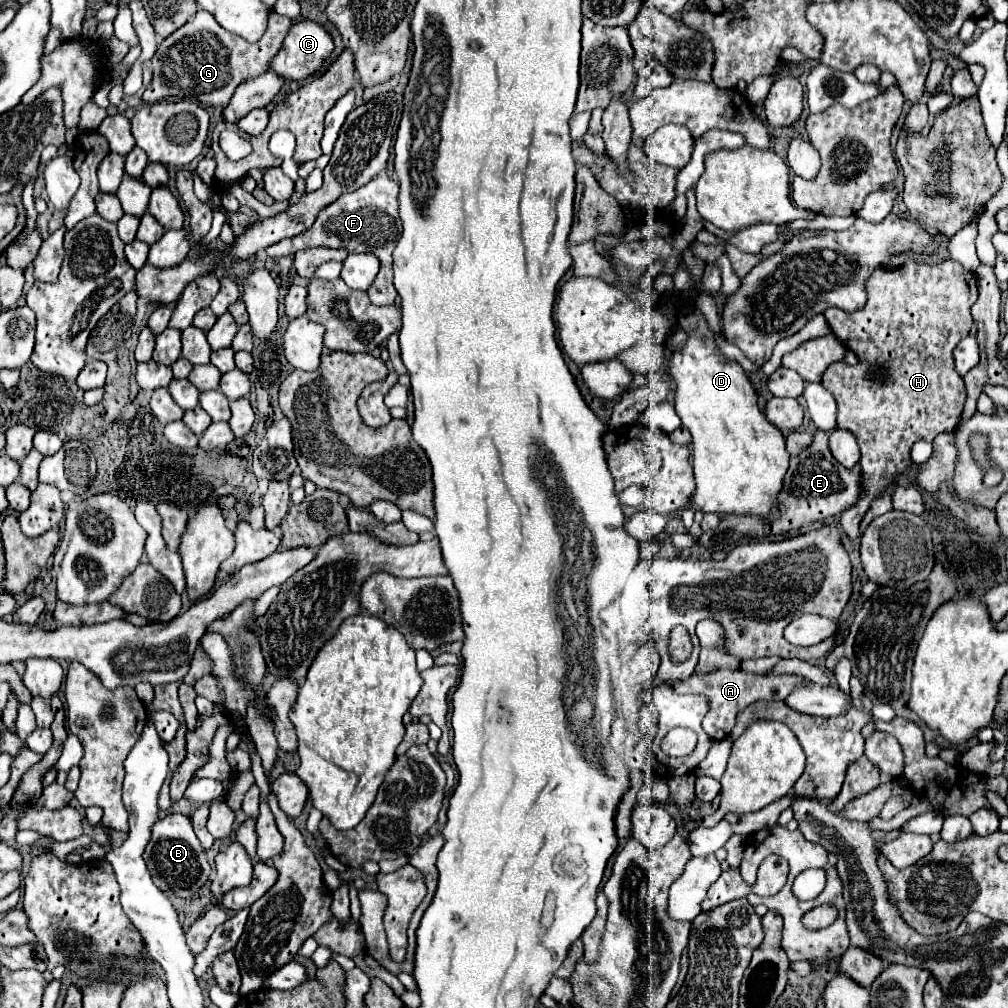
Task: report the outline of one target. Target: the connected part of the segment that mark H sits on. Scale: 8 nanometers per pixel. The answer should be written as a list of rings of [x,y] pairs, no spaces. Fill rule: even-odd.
[[[946,260],[938,266],[924,266],[922,262],[908,262],[896,270],[874,270],[866,280],[868,302],[862,310],[844,312],[838,308],[826,310],[824,316],[836,334],[836,338],[854,354],[860,356],[860,364],[848,366],[844,362],[828,366],[822,378],[822,386],[832,392],[838,404],[838,428],[848,430],[856,436],[860,446],[860,466],[864,472],[864,498],[846,510],[840,518],[840,524],[850,538],[852,544],[860,538],[860,522],[870,506],[870,502],[896,478],[910,468],[910,448],[918,440],[932,442],[942,432],[952,432],[960,422],[966,388],[963,378],[954,370],[952,352],[956,344],[968,336],[972,328],[970,308],[978,298],[978,286],[974,272],[966,272],[958,262]],[[870,364],[878,364],[886,368],[890,374],[884,382],[866,378],[866,370]]]

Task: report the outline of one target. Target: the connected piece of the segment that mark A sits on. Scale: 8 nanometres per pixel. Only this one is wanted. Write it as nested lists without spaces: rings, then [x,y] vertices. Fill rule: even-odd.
[[[718,670],[718,672],[708,672],[708,674],[694,672],[690,678],[674,682],[672,688],[678,694],[698,692],[698,694],[708,696],[710,710],[704,716],[702,728],[712,740],[724,740],[726,736],[730,736],[730,732],[734,728],[738,712],[742,712],[746,706],[750,706],[752,702],[758,702],[758,700],[784,700],[798,680],[804,680],[804,678],[802,676],[788,676],[788,674],[760,676],[760,674],[752,674],[752,672],[744,672],[744,670]]]

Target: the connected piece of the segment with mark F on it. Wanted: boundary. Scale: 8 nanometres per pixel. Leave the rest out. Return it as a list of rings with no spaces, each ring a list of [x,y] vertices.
[[[382,174],[370,180],[366,186],[342,194],[336,202],[326,206],[320,212],[320,218],[314,222],[312,228],[308,228],[304,234],[298,234],[294,238],[286,238],[270,248],[266,248],[268,256],[280,258],[280,256],[290,256],[296,254],[298,250],[306,248],[316,248],[316,246],[326,246],[326,248],[344,248],[348,252],[356,254],[374,254],[380,260],[380,270],[378,278],[374,284],[368,288],[368,298],[374,306],[392,306],[396,302],[396,288],[392,284],[392,250],[396,248],[396,242],[400,240],[402,234],[402,220],[398,216],[398,182],[392,180],[390,176]]]

